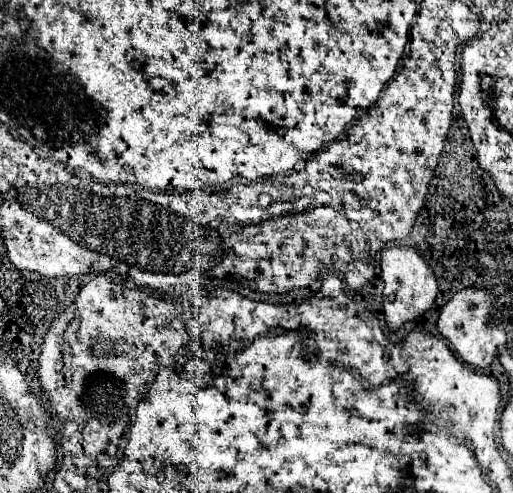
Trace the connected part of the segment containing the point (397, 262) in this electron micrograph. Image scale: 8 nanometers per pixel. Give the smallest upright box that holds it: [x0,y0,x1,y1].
[381,245,437,329]

